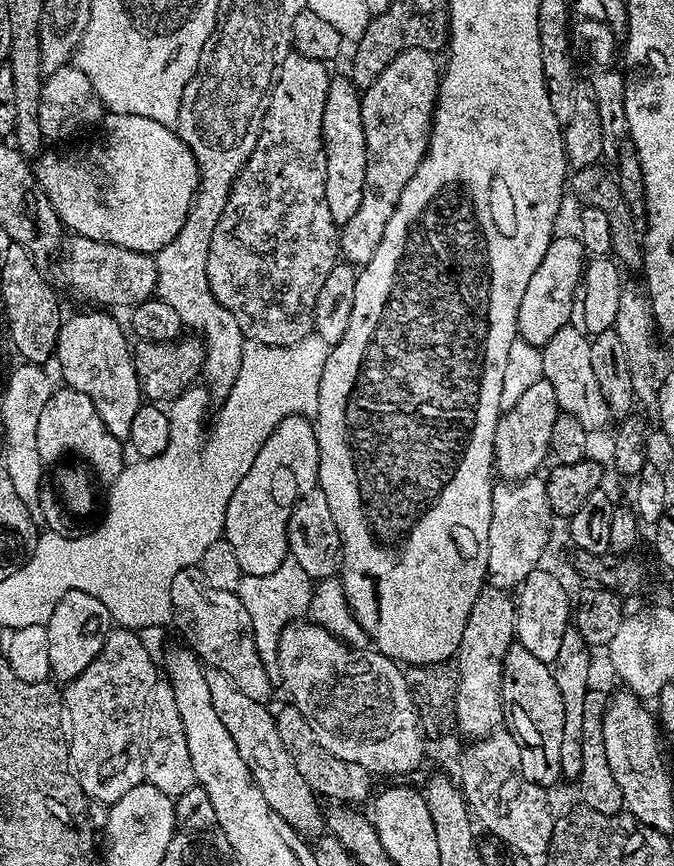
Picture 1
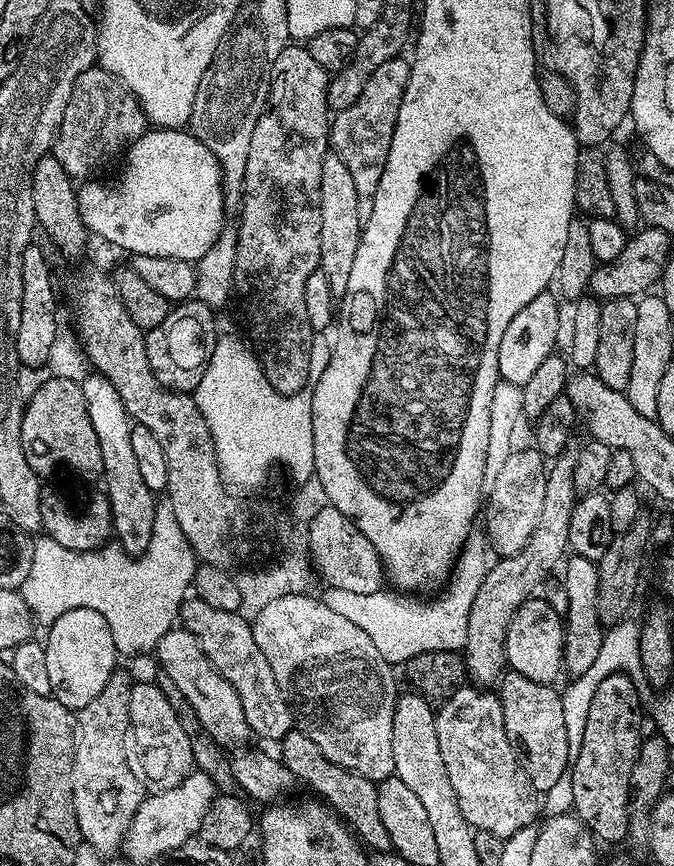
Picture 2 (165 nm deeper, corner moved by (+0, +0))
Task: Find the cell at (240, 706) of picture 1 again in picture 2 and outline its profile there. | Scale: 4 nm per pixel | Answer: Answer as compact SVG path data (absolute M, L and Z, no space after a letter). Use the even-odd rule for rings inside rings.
M173 627L159 640L154 654L158 656L162 666L161 671L170 676L178 686L195 711L203 731L211 739L213 736L218 743L232 744L231 746L240 746L247 741L244 739L249 738L250 731L243 713L242 698L238 696L238 690L234 690L234 686L211 664L210 658L203 652L198 639L183 627Z

